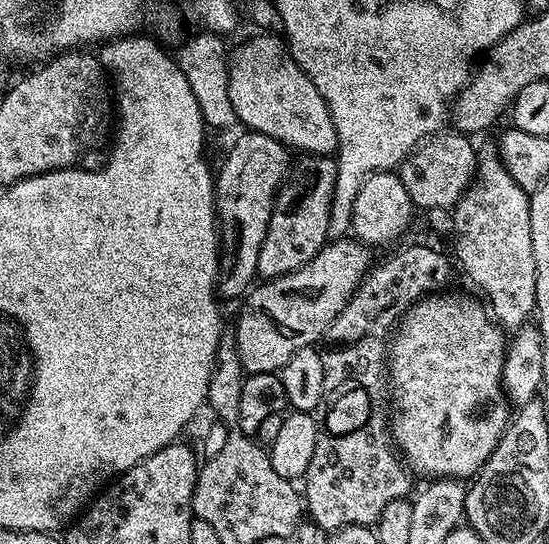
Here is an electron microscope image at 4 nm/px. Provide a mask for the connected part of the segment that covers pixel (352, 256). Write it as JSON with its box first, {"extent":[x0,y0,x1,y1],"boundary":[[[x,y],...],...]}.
{"extent":[233,240,371,374],"boundary":[[[331,240],[320,248],[313,260],[309,260],[301,268],[285,276],[260,281],[242,299],[243,307],[239,310],[239,319],[236,320],[233,329],[236,350],[244,371],[247,374],[274,374],[282,371],[284,364],[298,350],[306,346],[315,346],[322,339],[331,321],[345,308],[355,289],[361,285],[367,271],[371,269],[371,250],[370,245],[358,240]]]}

